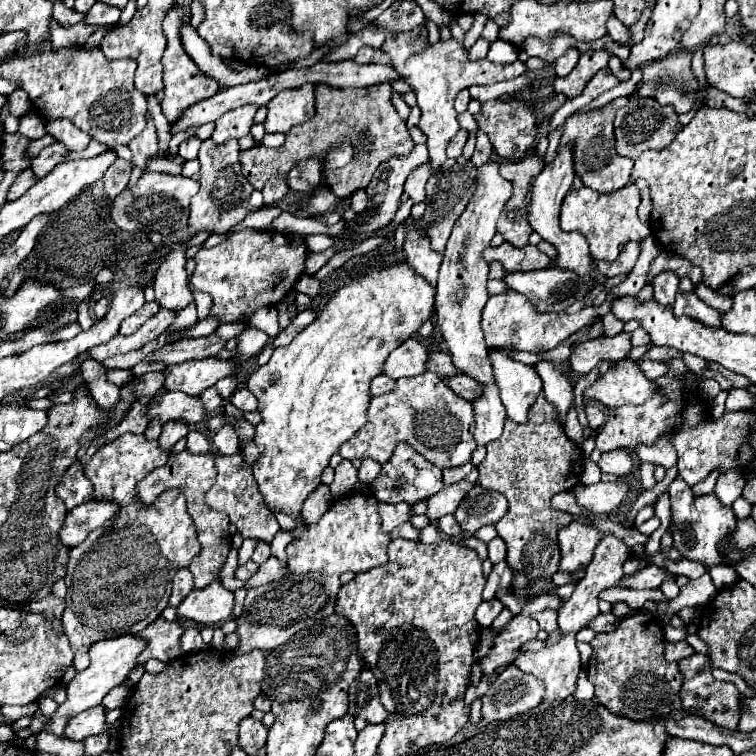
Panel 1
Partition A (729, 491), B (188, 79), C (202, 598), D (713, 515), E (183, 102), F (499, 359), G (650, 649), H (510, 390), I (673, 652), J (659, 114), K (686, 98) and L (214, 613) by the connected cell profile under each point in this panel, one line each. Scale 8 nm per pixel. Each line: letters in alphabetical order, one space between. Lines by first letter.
A
B E
C L
D
F H
G
I
J
K

